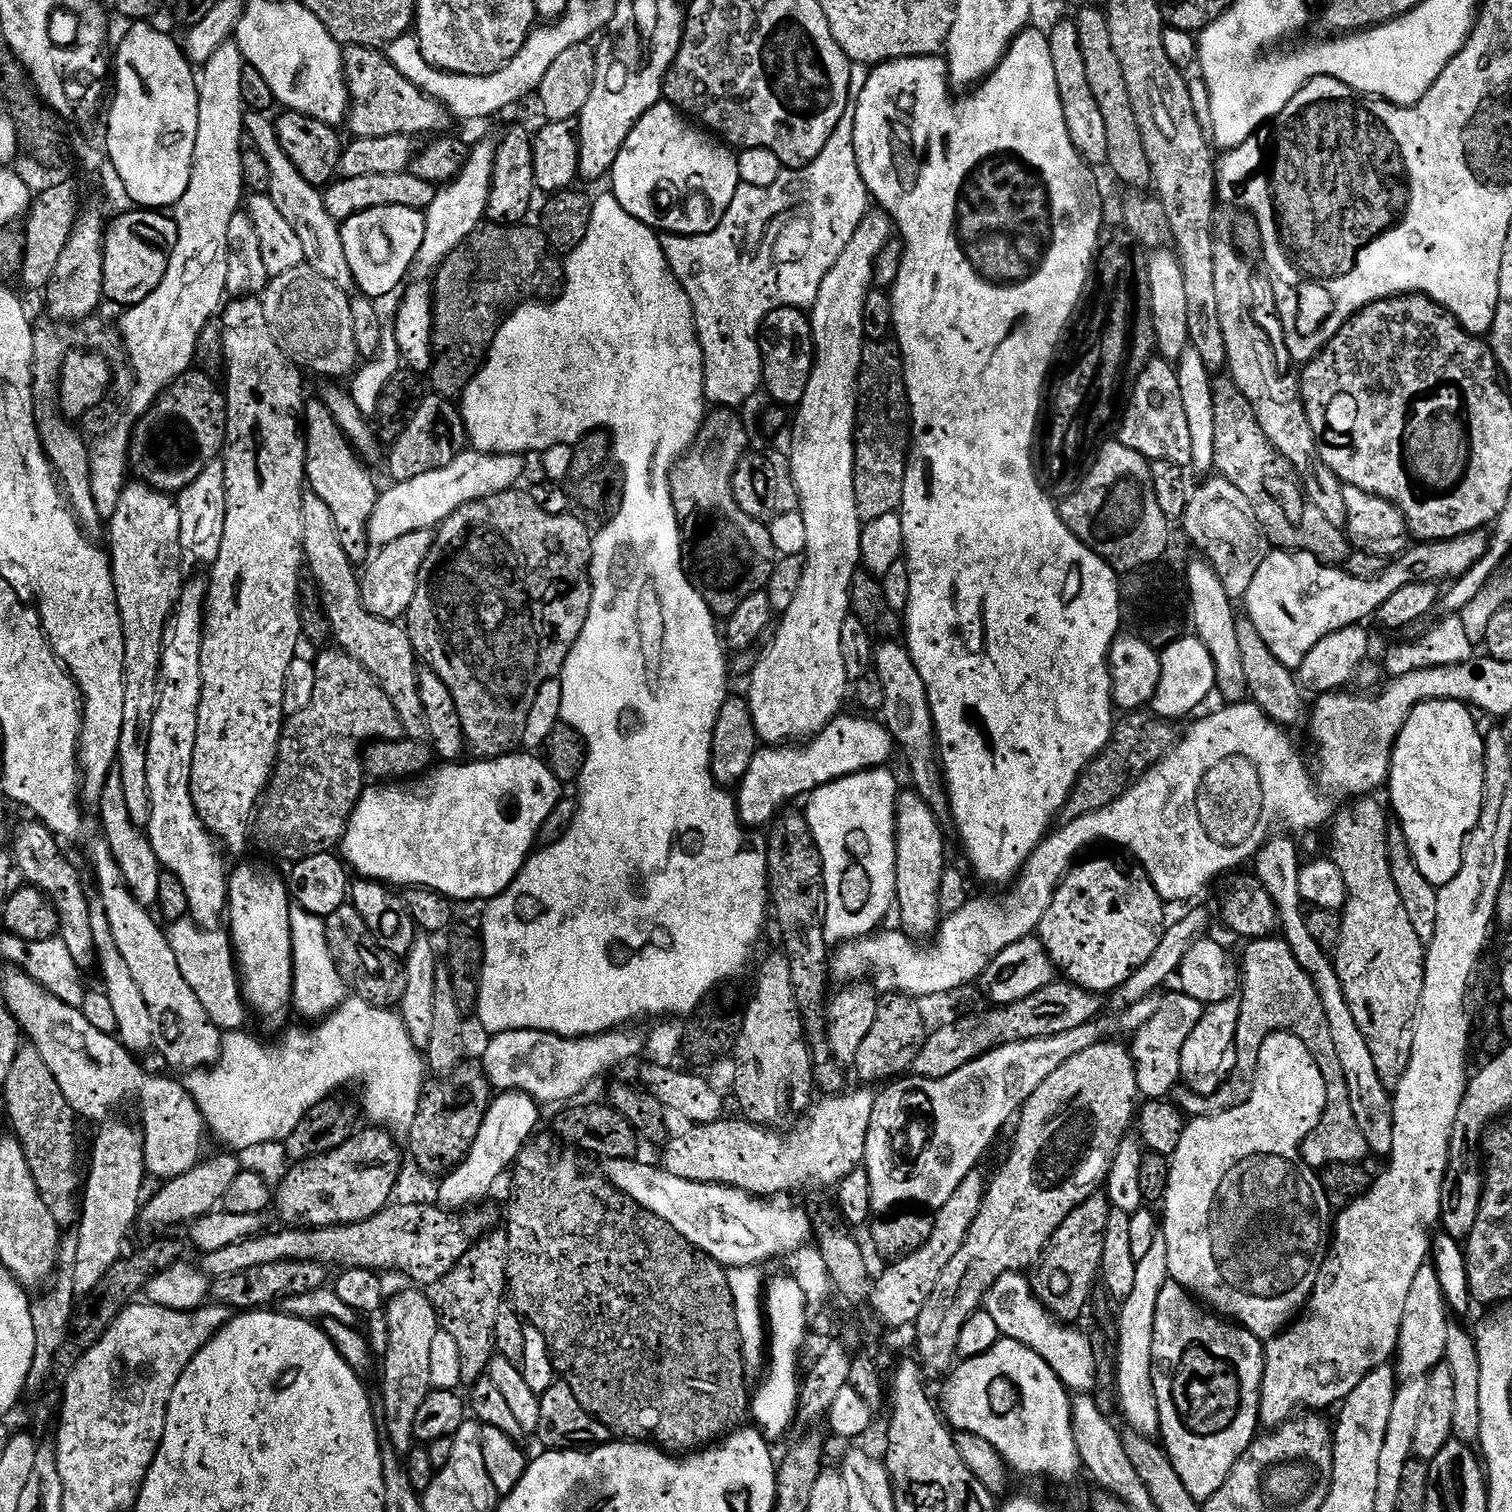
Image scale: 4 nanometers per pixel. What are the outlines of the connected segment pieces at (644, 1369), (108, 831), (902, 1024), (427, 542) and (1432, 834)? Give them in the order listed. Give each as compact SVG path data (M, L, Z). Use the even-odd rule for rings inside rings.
M537 1135L535 1138L525 1144L524 1149L518 1154L514 1165L512 1176L512 1205L508 1208L508 1225L506 1231L508 1233L508 1286L507 1291L510 1293L511 1303L516 1305L517 1312L527 1323L532 1324L546 1338L548 1349L552 1352L552 1361L556 1367L557 1377L563 1383L572 1387L574 1394L578 1398L578 1402L582 1402L585 1410L592 1415L598 1422L605 1424L611 1430L613 1437L619 1438L624 1442L655 1442L659 1447L663 1448L669 1454L691 1454L697 1450L703 1450L713 1442L719 1441L725 1434L741 1427L749 1419L750 1416L750 1388L748 1392L749 1377L745 1375L743 1348L739 1338L738 1319L735 1313L734 1294L730 1290L730 1282L724 1265L719 1264L714 1258L710 1258L702 1250L698 1250L690 1242L686 1242L686 1238L682 1238L682 1234L678 1234L678 1230L674 1230L674 1226L670 1226L666 1222L662 1222L662 1218L658 1218L654 1214L650 1214L650 1210L646 1210L642 1206L638 1206L638 1202L634 1202L630 1196L622 1194L614 1185L603 1175L591 1176L588 1172L583 1172L578 1165L572 1160L564 1160L564 1156L560 1153L561 1145L557 1143L551 1136Z
M114 770L108 775L106 786L98 801L100 822L104 826L103 839L107 840L114 858L118 862L118 870L122 870L122 878L126 886L134 894L134 898L142 905L152 906L158 898L158 878L162 867L147 835L130 822L130 810L126 810L126 798L122 795L122 778L119 771Z
M888 994L880 1000L878 1018L874 1018L874 1027L870 1034L866 1034L856 1055L854 1071L864 1079L861 1081L888 1082L893 1078L903 1077L911 1069L930 1031L929 1025L924 1025L924 1016L916 1004L919 1003L913 997L899 994Z
M429 530L406 534L406 538L398 538L398 542L390 542L385 548L379 549L363 565L359 577L361 598L370 614L378 619L396 622L407 613L410 602L414 602L414 590L418 590L418 574L422 570L422 562L426 562L426 554L430 554L432 538L433 533Z
M1430 700L1423 704L1419 704L1410 714L1405 725L1402 726L1401 734L1396 740L1393 747L1392 767L1389 770L1388 780L1386 783L1386 791L1392 799L1391 811L1396 811L1395 819L1402 825L1406 834L1406 842L1410 846L1410 850L1414 854L1414 862L1418 862L1418 870L1422 870L1422 878L1426 878L1426 882L1443 886L1449 884L1450 881L1458 874L1462 866L1462 858L1464 857L1464 843L1467 842L1473 830L1479 826L1479 818L1483 810L1484 800L1484 744L1485 737L1480 732L1480 728L1476 725L1473 709L1465 703L1456 700Z

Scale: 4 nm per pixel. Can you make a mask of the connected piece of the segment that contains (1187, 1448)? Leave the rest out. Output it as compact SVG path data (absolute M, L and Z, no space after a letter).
M1169 1278L1166 1286L1162 1286L1162 1294L1158 1294L1158 1310L1154 1318L1154 1354L1152 1355L1154 1382L1154 1394L1158 1398L1158 1414L1160 1415L1159 1439L1169 1459L1172 1460L1173 1468L1181 1479L1180 1488L1189 1493L1190 1496L1199 1502L1210 1499L1226 1482L1226 1478L1234 1470L1234 1466L1240 1460L1244 1451L1257 1439L1260 1422L1260 1387L1264 1382L1264 1358L1265 1345L1247 1328L1241 1328L1235 1322L1229 1322L1219 1315L1213 1314L1207 1307L1201 1306L1194 1299L1193 1293L1186 1291L1176 1280Z

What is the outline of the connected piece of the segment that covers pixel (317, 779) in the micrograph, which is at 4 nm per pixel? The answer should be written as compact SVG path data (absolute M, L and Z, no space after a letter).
M335 650L315 657L314 663L314 698L310 698L310 706L306 706L306 710L285 719L276 751L276 766L272 769L272 778L254 816L255 847L257 844L262 851L291 862L331 853L341 847L354 806L366 787L362 755L366 745L373 740L403 740L406 736L394 703L354 657Z

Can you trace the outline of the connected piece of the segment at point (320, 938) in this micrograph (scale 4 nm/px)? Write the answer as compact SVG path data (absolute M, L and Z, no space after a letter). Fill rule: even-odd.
M293 906L290 910L290 934L294 946L294 986L292 987L291 1007L300 1016L305 1016L305 1021L319 1022L331 1012L335 1012L346 999L346 985L341 969L338 967L334 955L333 945L330 943L330 933L324 925L325 917L316 916L307 909Z

